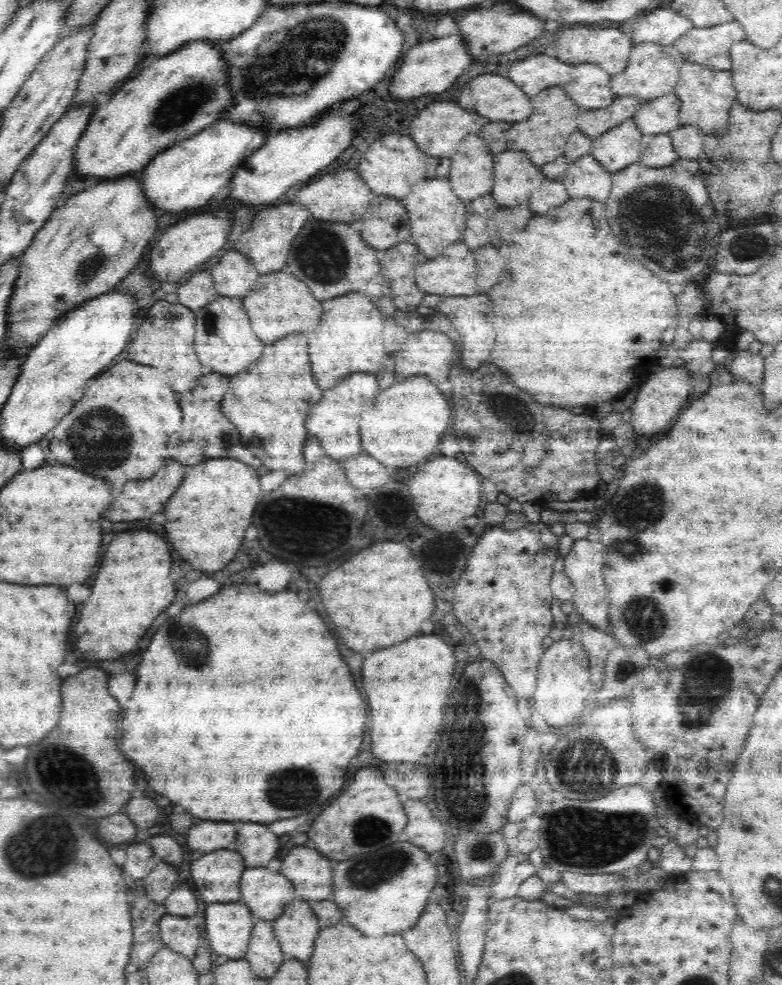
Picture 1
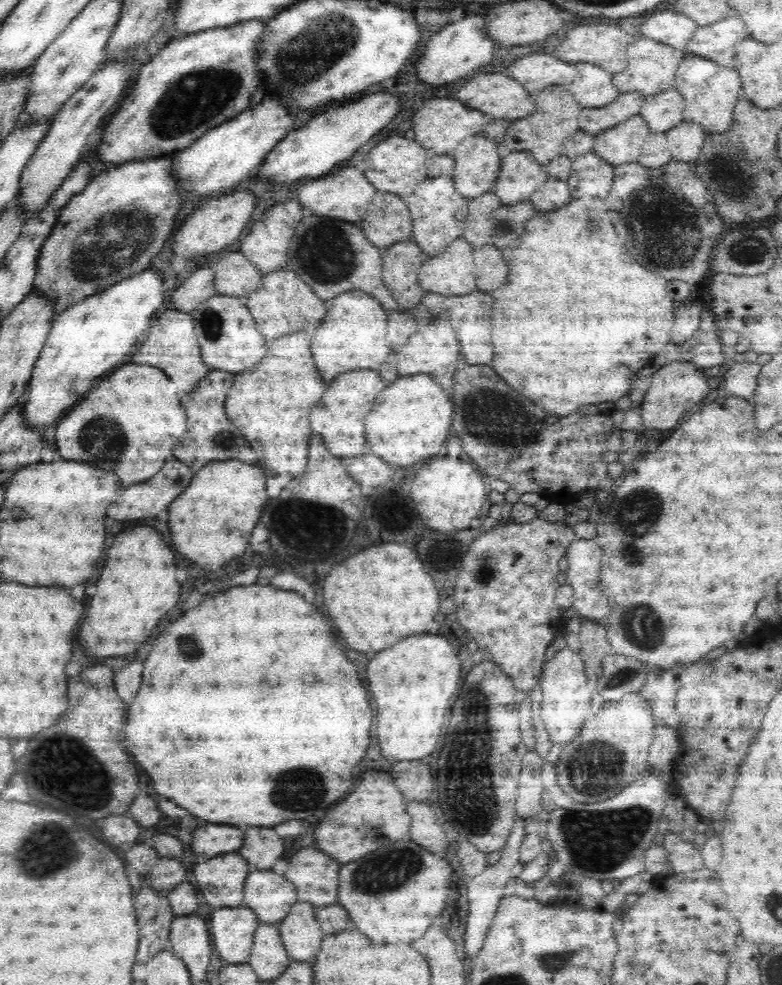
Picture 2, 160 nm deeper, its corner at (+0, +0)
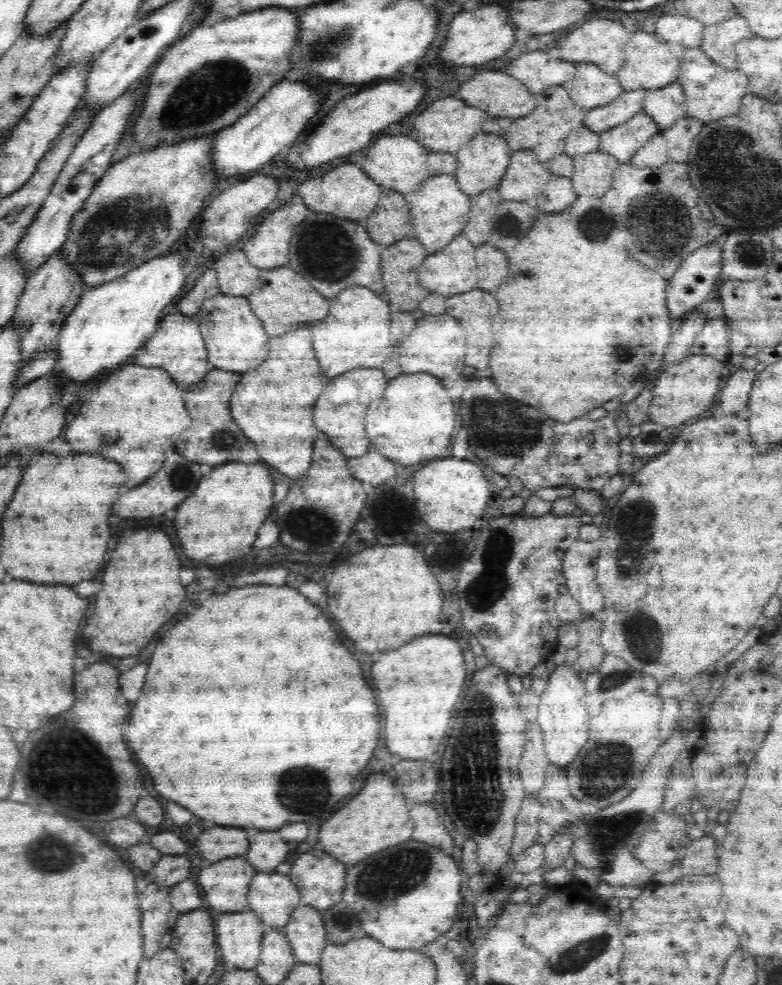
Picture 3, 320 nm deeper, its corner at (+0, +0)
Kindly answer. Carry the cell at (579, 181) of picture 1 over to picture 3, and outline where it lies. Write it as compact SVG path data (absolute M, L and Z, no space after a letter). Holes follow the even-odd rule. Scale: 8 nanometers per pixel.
M600 150L573 157L574 172L570 180L577 196L602 197L610 188L613 172L620 164L612 155Z

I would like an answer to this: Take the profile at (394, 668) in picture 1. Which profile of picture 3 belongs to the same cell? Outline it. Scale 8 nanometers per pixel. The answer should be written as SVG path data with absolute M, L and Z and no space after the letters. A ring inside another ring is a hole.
M430 634L382 654L372 666L372 680L384 708L384 740L392 754L418 760L438 752L466 682L462 654L452 638Z

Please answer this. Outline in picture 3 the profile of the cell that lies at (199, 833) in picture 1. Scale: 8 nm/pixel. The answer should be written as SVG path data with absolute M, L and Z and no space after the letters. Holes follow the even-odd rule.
M216 826L198 836L198 850L210 862L244 856L248 852L248 838L242 828Z

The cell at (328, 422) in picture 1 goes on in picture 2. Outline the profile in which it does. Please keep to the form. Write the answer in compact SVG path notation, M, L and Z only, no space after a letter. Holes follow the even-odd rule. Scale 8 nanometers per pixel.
M354 370L336 376L336 380L328 386L322 400L312 408L310 412L310 424L312 430L322 434L326 448L334 456L360 456L366 448L366 436L364 436L364 420L370 408L374 406L376 396L384 390L384 382L376 370Z

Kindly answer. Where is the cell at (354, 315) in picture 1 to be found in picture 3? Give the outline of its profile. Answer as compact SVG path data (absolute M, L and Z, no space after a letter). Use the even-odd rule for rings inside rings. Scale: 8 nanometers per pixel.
M350 287L340 291L338 296L330 298L330 314L312 324L310 330L312 330L312 340L314 340L314 352L316 352L316 358L324 370L326 376L334 378L334 376L340 376L348 370L354 370L354 368L376 368L376 366L382 366L384 358L386 358L386 350L390 348L390 308L389 302L385 299L385 296L377 295L372 289L366 287Z

